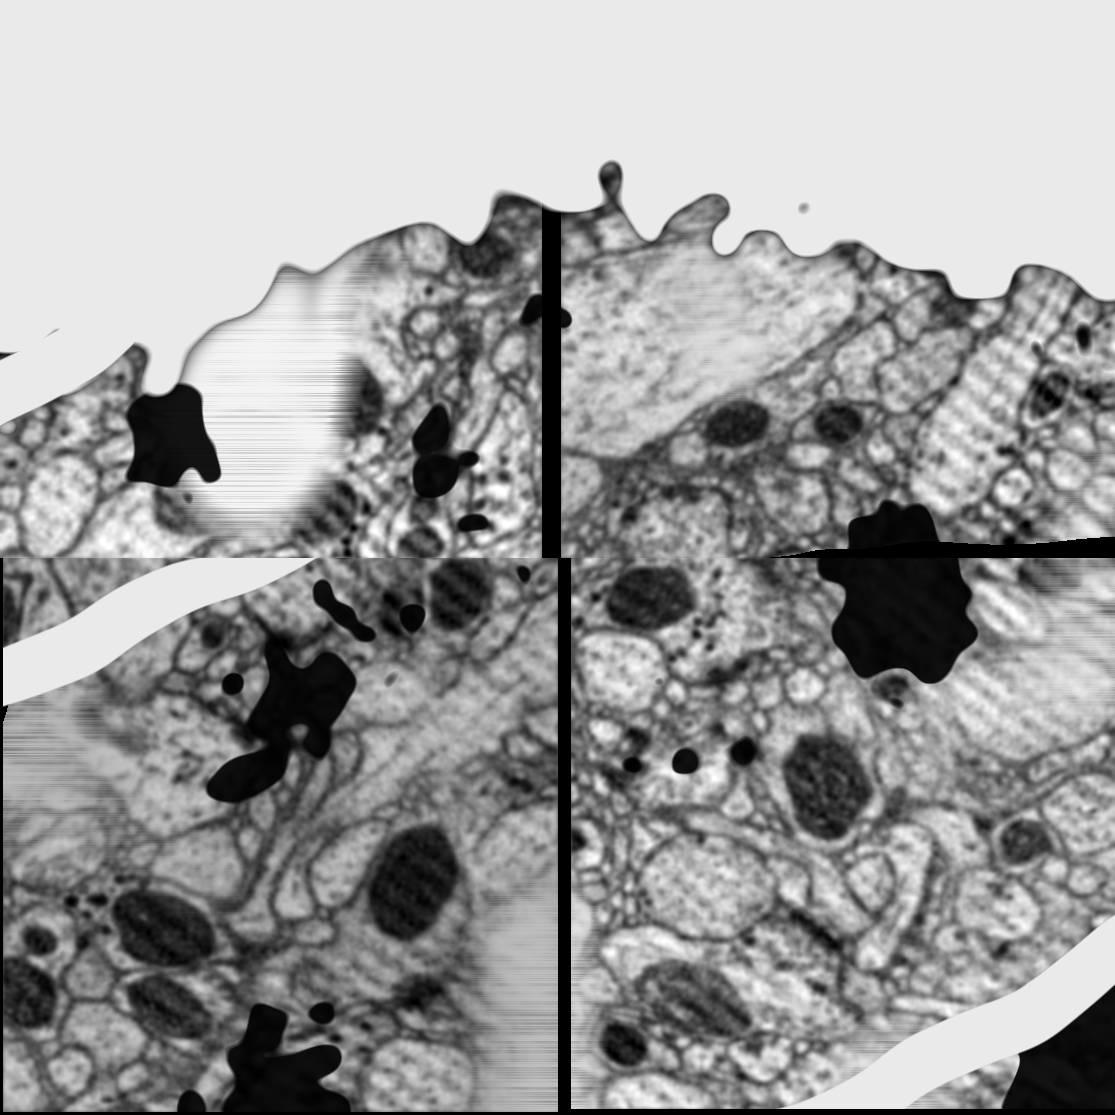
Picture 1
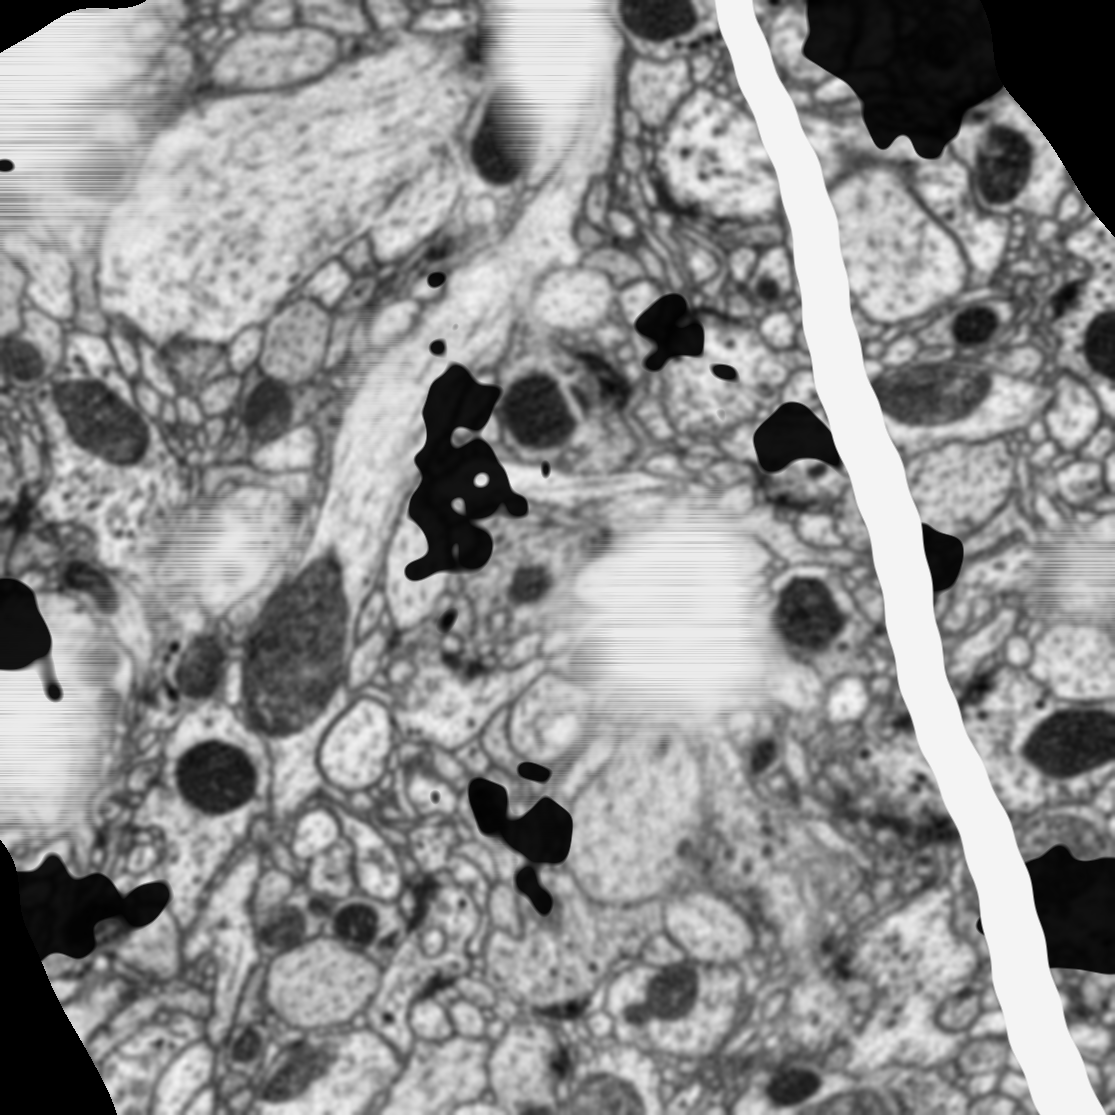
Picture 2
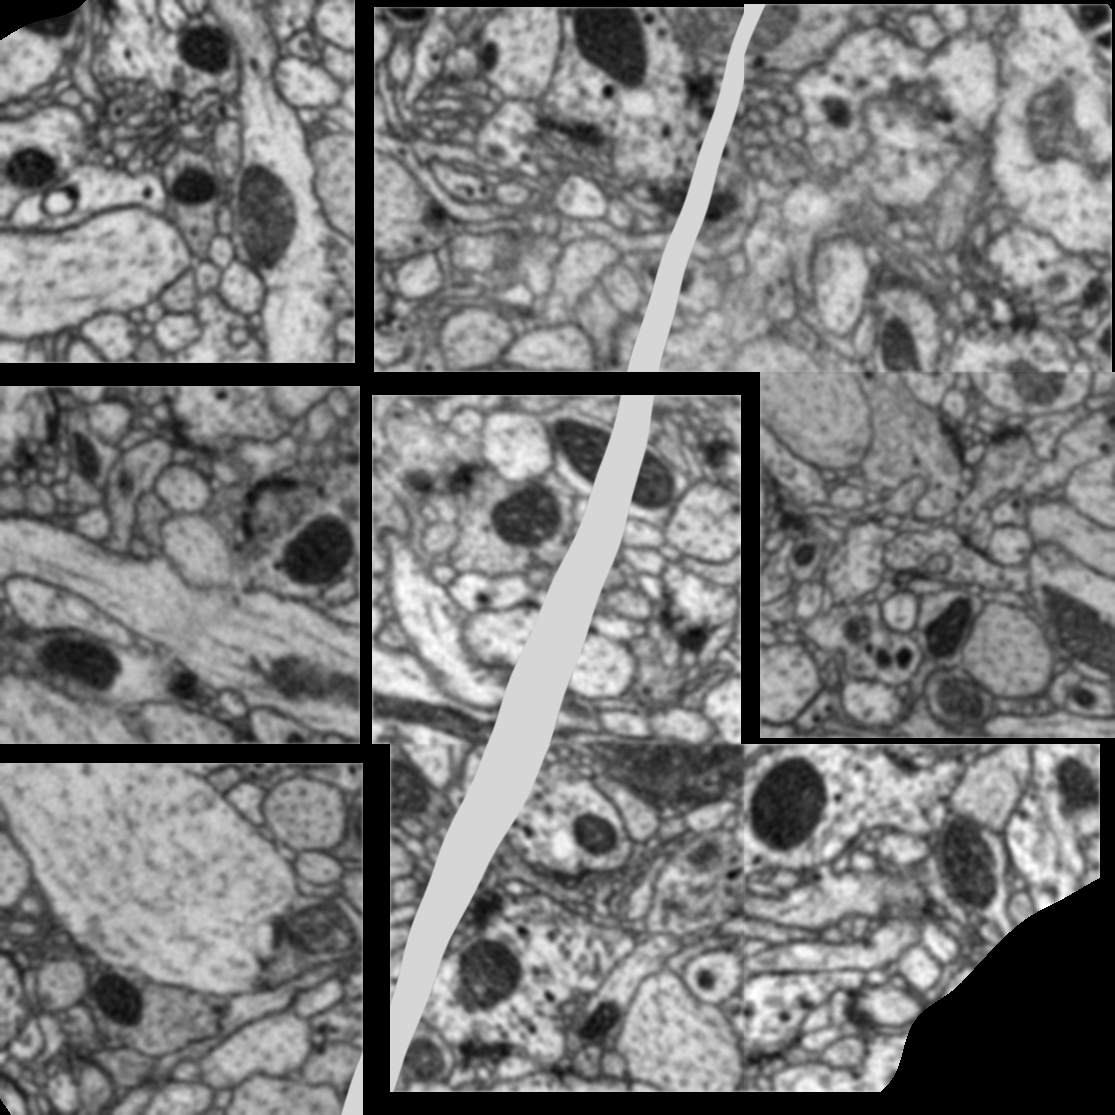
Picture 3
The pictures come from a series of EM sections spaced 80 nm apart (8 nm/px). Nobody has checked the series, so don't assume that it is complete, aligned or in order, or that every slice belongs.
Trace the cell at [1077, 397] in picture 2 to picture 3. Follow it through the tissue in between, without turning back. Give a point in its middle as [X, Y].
[300, 83]

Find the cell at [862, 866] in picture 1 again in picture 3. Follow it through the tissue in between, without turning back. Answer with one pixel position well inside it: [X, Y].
[474, 334]

